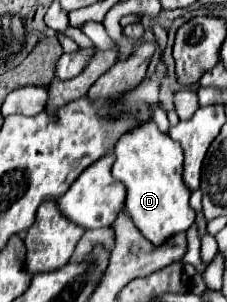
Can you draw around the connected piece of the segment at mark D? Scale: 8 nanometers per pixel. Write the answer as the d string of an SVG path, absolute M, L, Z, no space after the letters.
M153 120L125 132L117 140L113 154L113 178L127 188L125 208L149 242L161 244L173 234L185 232L195 222L195 210L189 206L191 192L181 180L183 150L169 134L161 132Z

